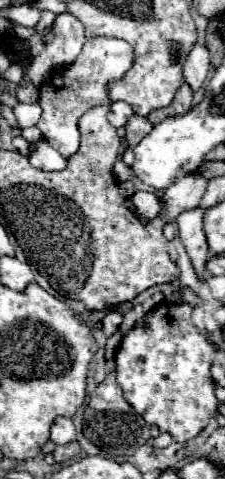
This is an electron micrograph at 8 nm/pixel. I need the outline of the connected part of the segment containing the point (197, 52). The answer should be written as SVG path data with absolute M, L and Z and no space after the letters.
M195 44L195 48L191 50L191 54L187 56L187 62L183 66L183 82L189 84L189 88L193 92L197 92L201 88L201 84L207 78L209 72L209 52L205 46Z

